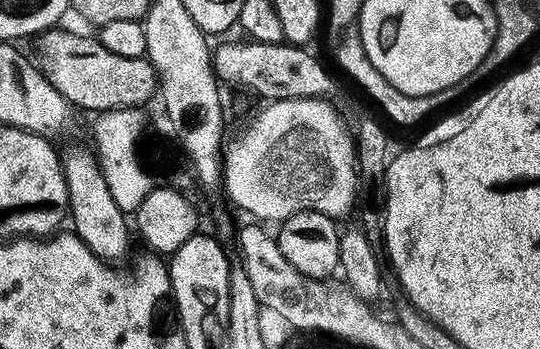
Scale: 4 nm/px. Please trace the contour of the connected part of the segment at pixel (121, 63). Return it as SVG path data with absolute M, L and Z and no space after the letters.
M49 28L38 40L41 49L41 70L68 102L78 110L100 113L119 108L146 106L145 103L158 90L157 73L146 56L122 57L112 53L96 36L83 36L63 30Z

